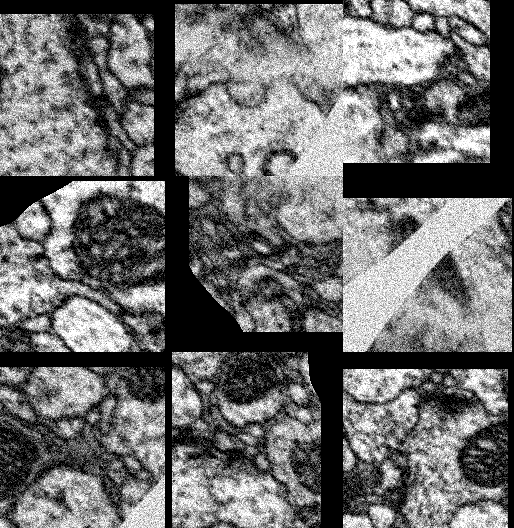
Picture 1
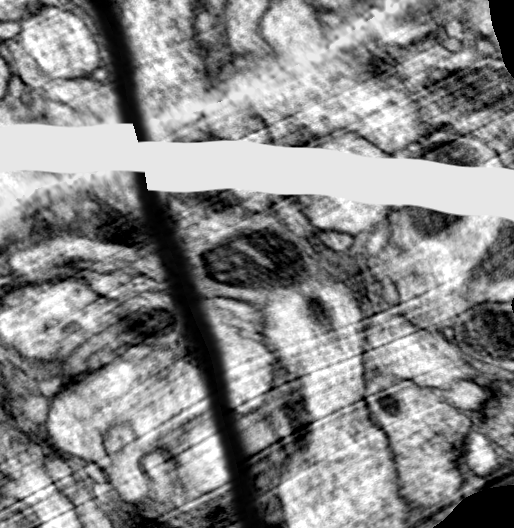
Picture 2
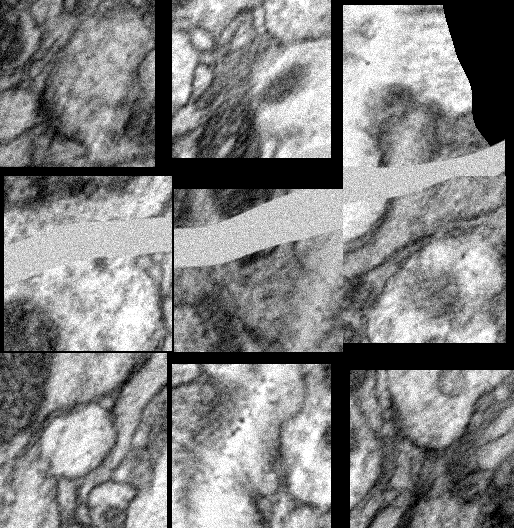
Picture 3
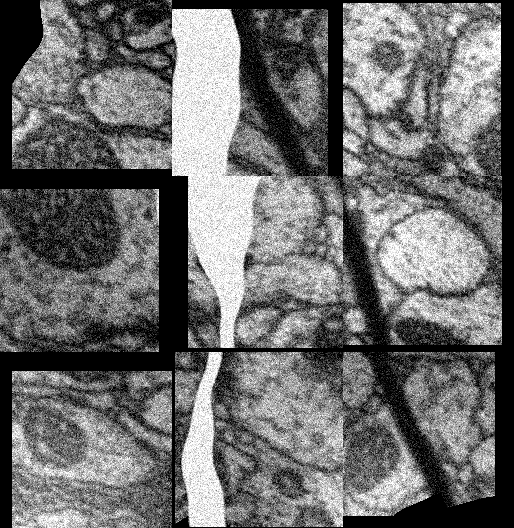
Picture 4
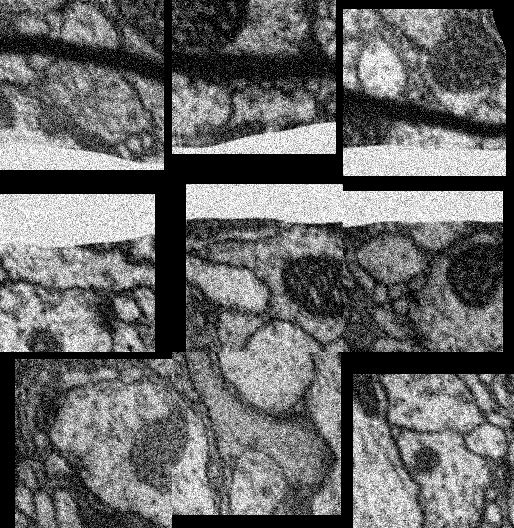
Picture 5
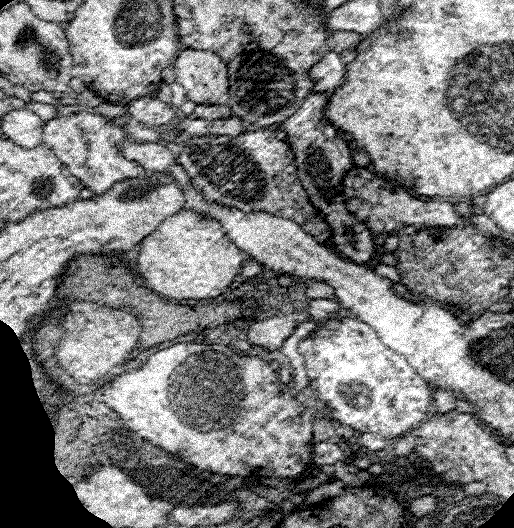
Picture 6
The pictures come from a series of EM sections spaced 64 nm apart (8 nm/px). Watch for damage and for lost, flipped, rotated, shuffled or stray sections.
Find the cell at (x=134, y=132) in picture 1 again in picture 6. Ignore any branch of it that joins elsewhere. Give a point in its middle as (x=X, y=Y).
(x=326, y=74)

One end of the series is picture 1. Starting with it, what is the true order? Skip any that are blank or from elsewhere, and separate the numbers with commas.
1, 2, 3, 4, 5, 6

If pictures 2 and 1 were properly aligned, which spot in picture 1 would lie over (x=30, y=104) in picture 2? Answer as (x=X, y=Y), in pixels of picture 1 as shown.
(x=393, y=18)

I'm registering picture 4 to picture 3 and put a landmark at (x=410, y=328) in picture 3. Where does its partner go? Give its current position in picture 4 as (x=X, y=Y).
(x=483, y=113)

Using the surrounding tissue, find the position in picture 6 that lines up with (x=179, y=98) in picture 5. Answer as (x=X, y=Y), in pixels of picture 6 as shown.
(x=390, y=208)

